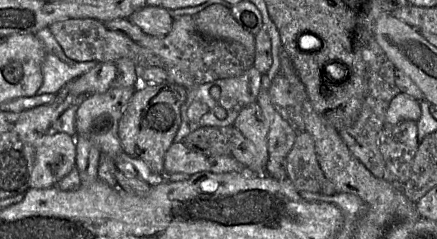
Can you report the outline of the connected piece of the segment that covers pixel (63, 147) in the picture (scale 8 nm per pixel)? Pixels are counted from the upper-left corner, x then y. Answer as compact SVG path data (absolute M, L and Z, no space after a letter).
M50 132L36 142L36 159L31 188L49 188L76 168L76 138L67 133Z

